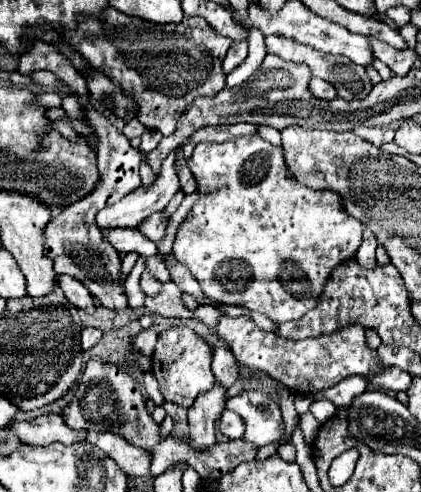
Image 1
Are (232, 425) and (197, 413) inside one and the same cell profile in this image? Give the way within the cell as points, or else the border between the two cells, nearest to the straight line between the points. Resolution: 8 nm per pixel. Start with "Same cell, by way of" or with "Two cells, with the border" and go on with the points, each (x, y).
Two cells, with the border (217, 432), (219, 417), (221, 417), (222, 412), (224, 412), (224, 410), (227, 409)

